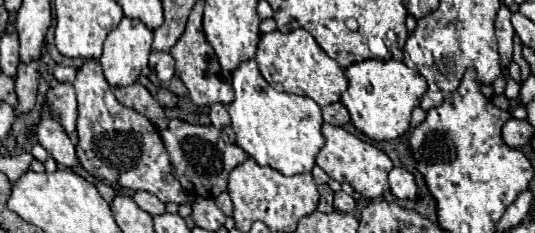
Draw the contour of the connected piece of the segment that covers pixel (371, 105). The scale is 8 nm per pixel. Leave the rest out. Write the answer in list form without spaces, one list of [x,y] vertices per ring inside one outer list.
[[[371,58],[351,64],[345,70],[345,76],[349,80],[349,98],[341,100],[351,114],[353,126],[361,134],[365,134],[371,140],[395,140],[409,130],[411,112],[415,106],[419,106],[423,94],[427,92],[427,80],[419,72],[407,68],[399,60]]]

